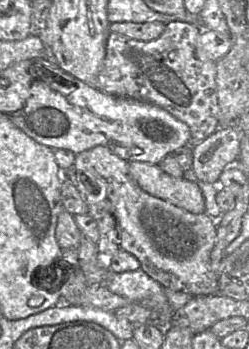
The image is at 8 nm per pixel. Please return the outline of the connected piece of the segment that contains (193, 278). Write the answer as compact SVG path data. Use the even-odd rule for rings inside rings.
M98 145L77 153L74 167L83 171L82 175L85 178L92 178L94 182L101 180L104 183L107 197L112 203L117 218L120 247L136 257L142 270L152 279L157 281L163 288L187 292L193 296L219 293L218 276L210 266L210 254L216 240L216 220L206 213L193 214L148 194L132 178L129 172L129 162L118 157L105 146Z

